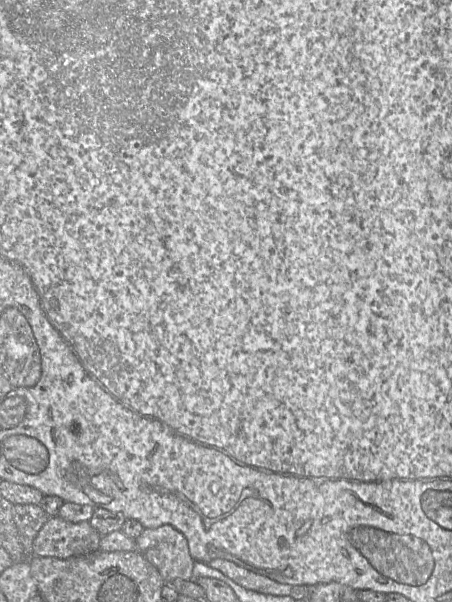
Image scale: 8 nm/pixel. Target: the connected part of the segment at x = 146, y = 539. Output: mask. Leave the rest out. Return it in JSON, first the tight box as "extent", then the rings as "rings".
{"extent":[135,524,195,583],"rings":[[[168,524],[157,528],[144,528],[135,540],[136,550],[157,568],[165,583],[174,579],[192,579],[195,560],[190,554],[186,537],[179,530]]]}

